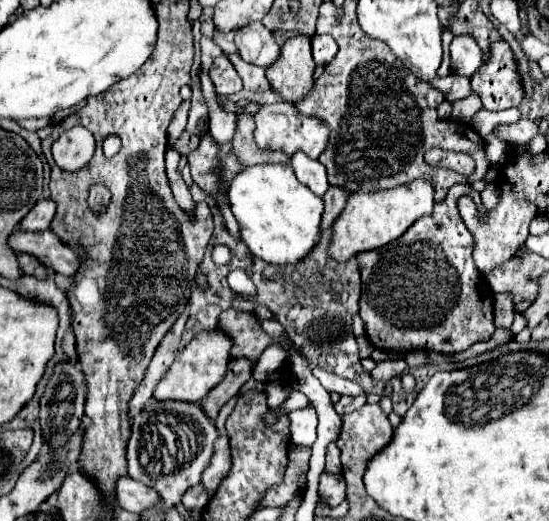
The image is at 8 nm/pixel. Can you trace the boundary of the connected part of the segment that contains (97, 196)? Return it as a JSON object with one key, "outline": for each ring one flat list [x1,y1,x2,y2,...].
{"outline":[[92,185,90,187,90,209,96,213,106,211,110,203,110,191,106,191,106,187,102,185]]}

